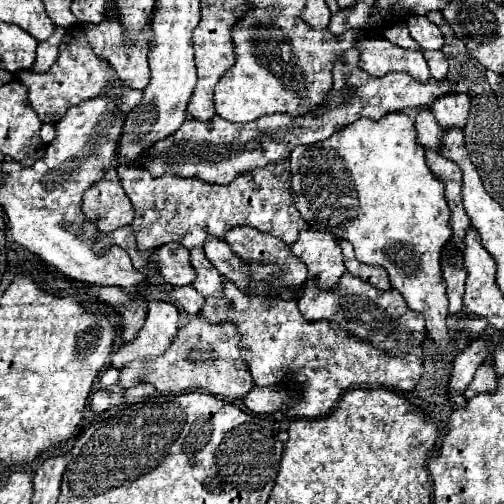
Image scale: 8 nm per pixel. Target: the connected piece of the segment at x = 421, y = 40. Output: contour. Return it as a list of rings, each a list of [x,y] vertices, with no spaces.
[[[410,16],[408,18],[408,30],[410,36],[424,48],[424,50],[440,50],[444,44],[444,36],[440,28],[430,24],[426,16]]]

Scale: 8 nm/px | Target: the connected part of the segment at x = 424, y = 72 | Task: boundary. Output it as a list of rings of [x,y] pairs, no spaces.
[[[362,34],[356,46],[360,48],[360,68],[372,76],[384,76],[388,72],[406,72],[422,84],[432,78],[422,52],[404,50],[388,42],[386,38],[380,40],[380,36],[374,38],[368,34]]]

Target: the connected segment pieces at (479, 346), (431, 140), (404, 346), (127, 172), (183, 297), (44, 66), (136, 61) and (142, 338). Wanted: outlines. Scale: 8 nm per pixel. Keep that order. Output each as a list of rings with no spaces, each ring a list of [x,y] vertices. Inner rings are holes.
[[[474,340],[468,348],[464,348],[460,354],[456,354],[452,364],[452,374],[446,386],[446,392],[460,392],[464,394],[468,384],[472,382],[472,376],[476,368],[488,358],[488,344],[484,340]]]
[[[420,110],[418,112],[418,116],[414,120],[414,128],[416,128],[416,142],[418,144],[422,144],[428,150],[440,152],[444,130],[436,124],[430,110]]]
[[[348,272],[340,278],[340,284],[336,284],[336,288],[330,288],[328,292],[316,288],[316,284],[308,280],[298,300],[298,308],[306,320],[312,322],[326,320],[328,324],[342,326],[344,330],[348,330],[350,336],[356,336],[382,352],[394,352],[394,350],[410,352],[414,346],[424,346],[426,342],[426,328],[422,314],[408,308],[400,292],[396,292],[394,288],[388,292],[378,290],[372,284]]]
[[[288,160],[246,172],[226,186],[168,174],[152,178],[148,170],[128,164],[120,164],[116,172],[136,210],[132,228],[136,230],[138,250],[160,248],[168,242],[178,242],[188,250],[204,248],[208,238],[224,240],[226,232],[236,226],[252,226],[264,234],[284,240],[286,244],[294,244],[298,232],[302,228],[308,228],[306,220],[300,216],[290,198]]]
[[[180,286],[180,288],[174,288],[170,292],[172,300],[176,300],[180,304],[182,310],[190,312],[190,314],[198,314],[200,308],[204,306],[204,296],[200,296],[192,286]]]
[[[56,26],[54,34],[52,34],[46,42],[40,42],[40,44],[38,44],[36,62],[34,62],[34,66],[30,68],[32,72],[48,72],[48,70],[50,70],[50,66],[52,66],[54,60],[58,58],[58,46],[60,46],[60,40],[62,40],[64,34],[66,34],[66,28]]]
[[[102,20],[100,24],[80,24],[78,28],[82,28],[82,34],[86,36],[86,40],[92,44],[92,50],[104,58],[116,72],[118,80],[130,88],[142,90],[148,80],[150,80],[150,68],[148,68],[148,42],[152,40],[152,32],[146,26],[144,32],[138,36],[138,42],[128,46],[122,42],[122,30],[118,20]]]
[[[152,302],[148,304],[148,318],[138,338],[130,344],[120,346],[112,354],[112,366],[122,368],[124,364],[136,358],[156,358],[164,354],[168,344],[174,340],[178,332],[180,312],[170,302]]]

